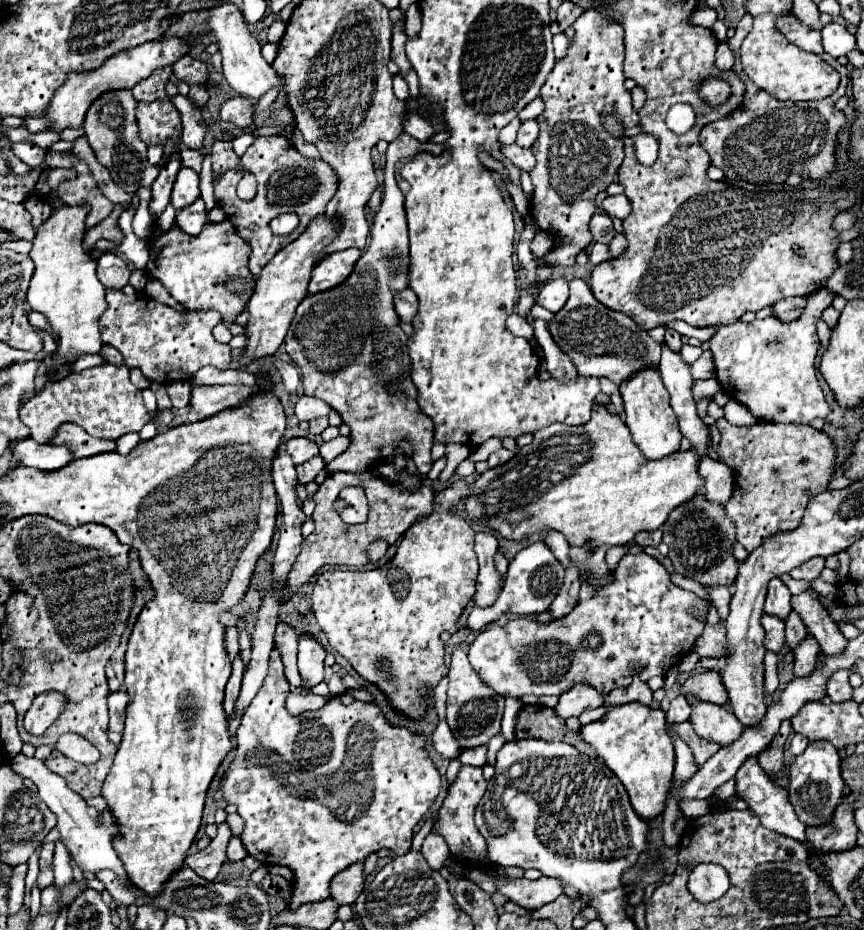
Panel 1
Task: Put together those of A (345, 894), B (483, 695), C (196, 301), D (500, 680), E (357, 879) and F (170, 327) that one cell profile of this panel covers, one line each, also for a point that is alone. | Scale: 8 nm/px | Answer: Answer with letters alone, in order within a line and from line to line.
A E
B
C
D
F

